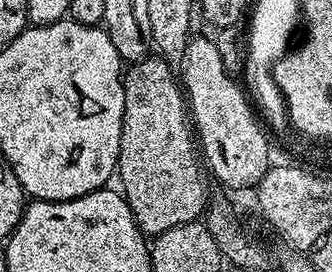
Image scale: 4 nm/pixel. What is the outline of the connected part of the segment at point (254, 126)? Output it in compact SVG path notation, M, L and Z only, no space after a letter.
M192 37L183 53L181 69L183 69L183 74L181 70L181 86L185 91L186 101L189 103L189 114L193 119L194 129L197 131L197 142L201 147L206 169L210 173L212 170L215 173L214 181L225 186L228 191L243 190L246 186L258 187L260 180L267 175L269 163L272 161L271 154L267 151L267 138L263 135L264 127L244 87L225 72L225 64L221 64L221 52L217 52L214 41L210 37Z

